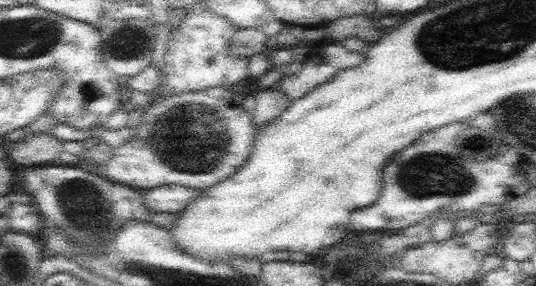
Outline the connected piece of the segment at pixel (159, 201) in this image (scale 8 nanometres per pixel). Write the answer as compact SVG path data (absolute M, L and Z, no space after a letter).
M164 186L145 191L145 205L154 212L177 213L186 208L204 190L192 187Z

